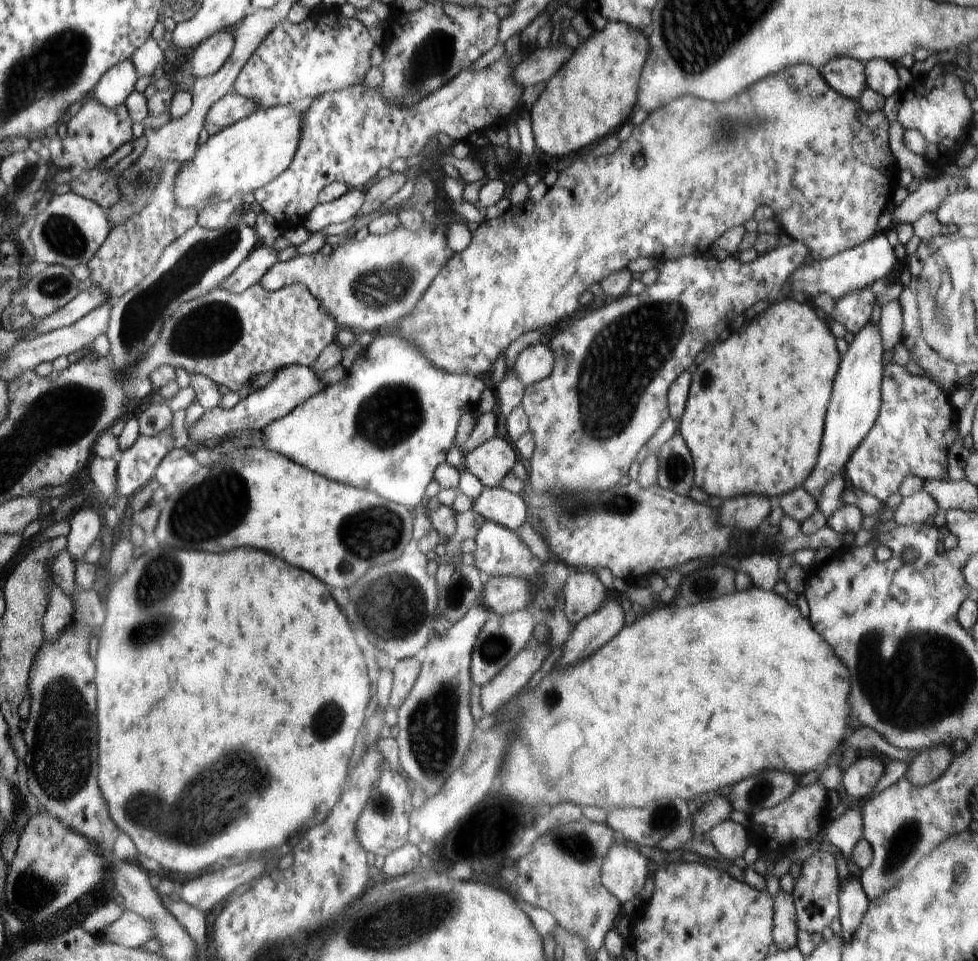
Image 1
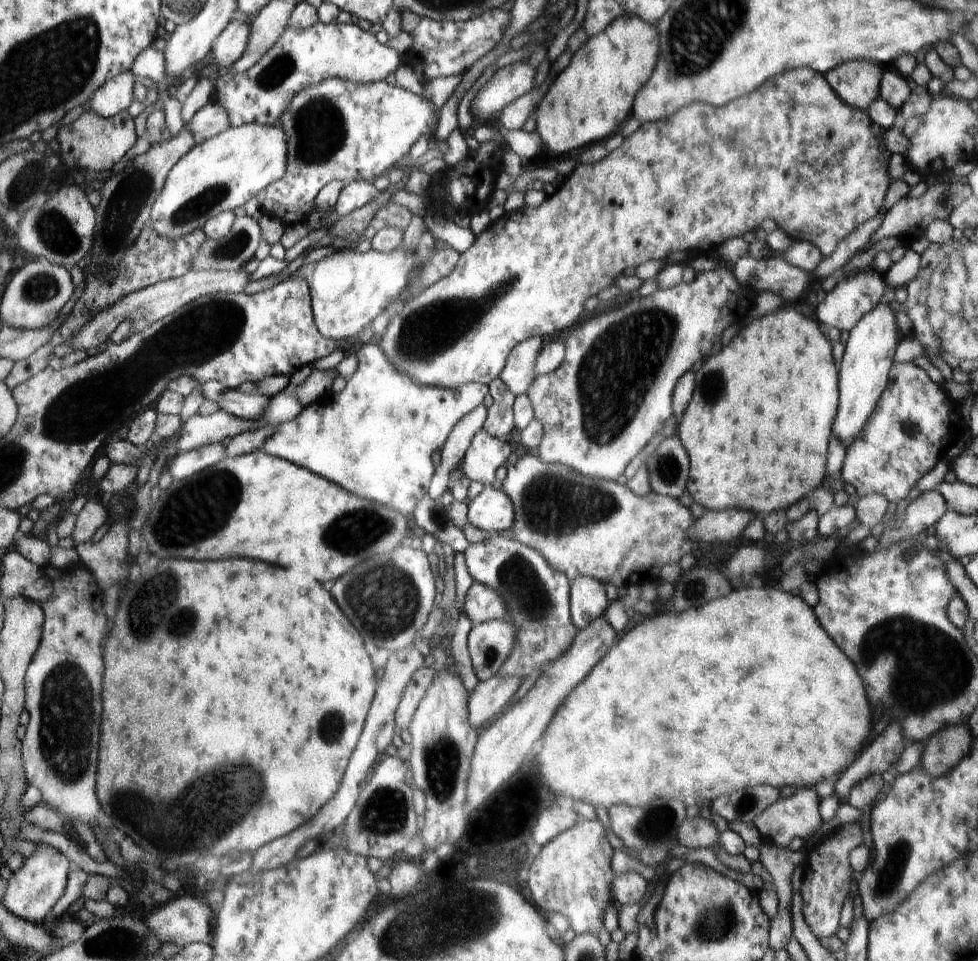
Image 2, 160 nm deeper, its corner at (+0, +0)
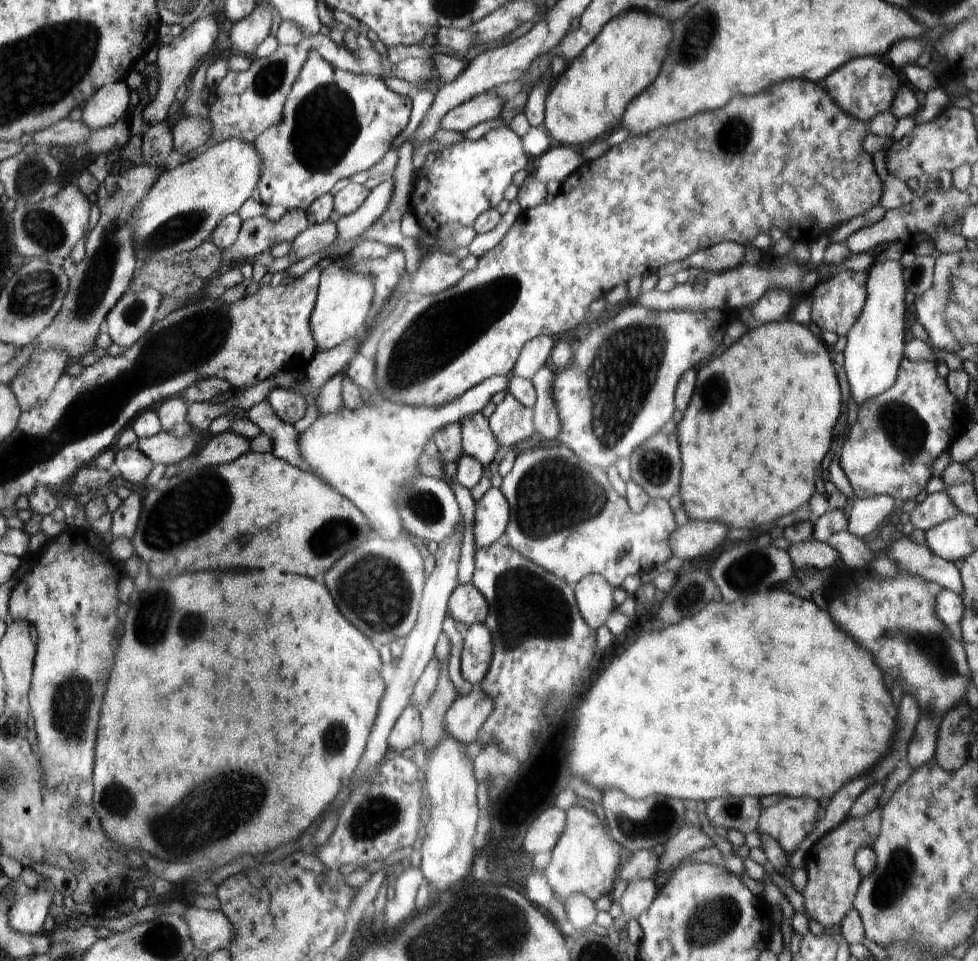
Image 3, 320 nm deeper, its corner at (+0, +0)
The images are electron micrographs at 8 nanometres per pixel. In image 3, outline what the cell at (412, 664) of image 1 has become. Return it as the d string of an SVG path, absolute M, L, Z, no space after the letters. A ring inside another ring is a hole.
M413 702L402 711L388 735L389 750L400 755L421 740L421 716Z

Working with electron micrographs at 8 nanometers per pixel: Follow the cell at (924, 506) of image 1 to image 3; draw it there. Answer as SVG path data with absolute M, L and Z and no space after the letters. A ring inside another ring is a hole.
M944 490L928 493L924 501L916 505L909 517L915 529L920 528L920 530L925 531L932 525L954 518L958 513L958 507L950 500L948 493Z

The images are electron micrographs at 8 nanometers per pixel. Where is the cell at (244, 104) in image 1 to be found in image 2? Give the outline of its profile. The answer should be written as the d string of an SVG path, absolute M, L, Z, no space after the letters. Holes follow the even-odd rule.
M211 101L192 116L186 128L191 132L195 142L202 142L230 126L227 110L217 102Z

